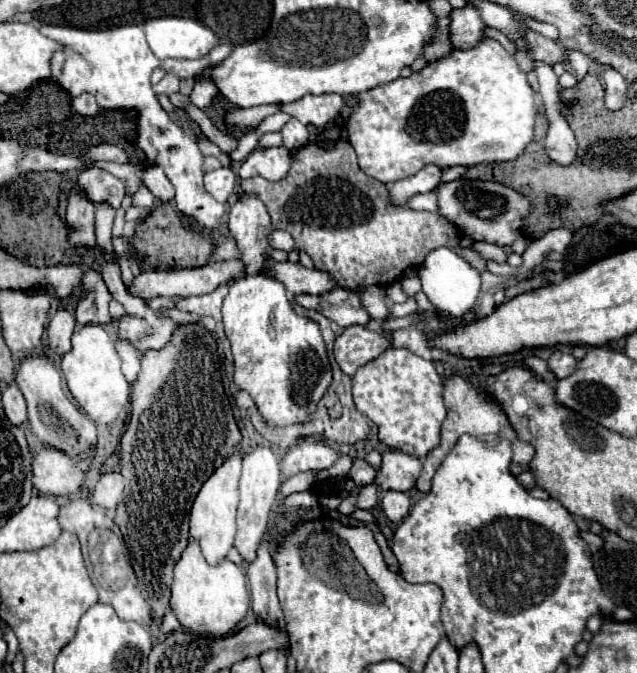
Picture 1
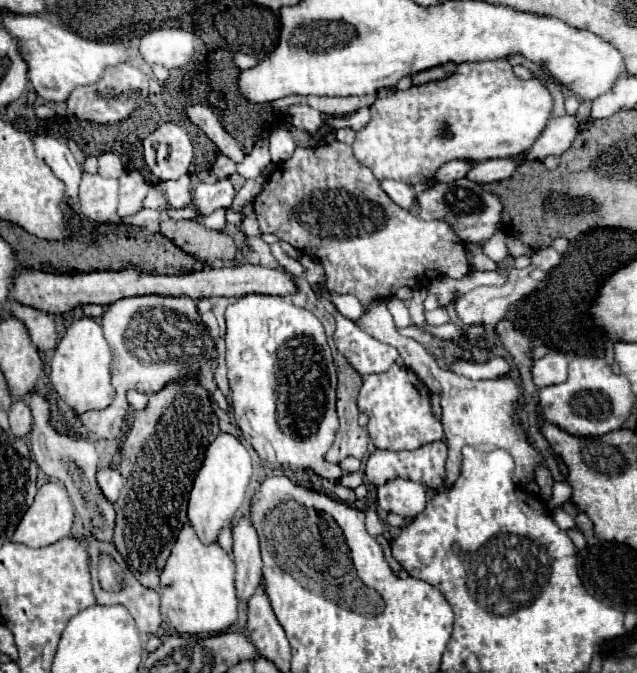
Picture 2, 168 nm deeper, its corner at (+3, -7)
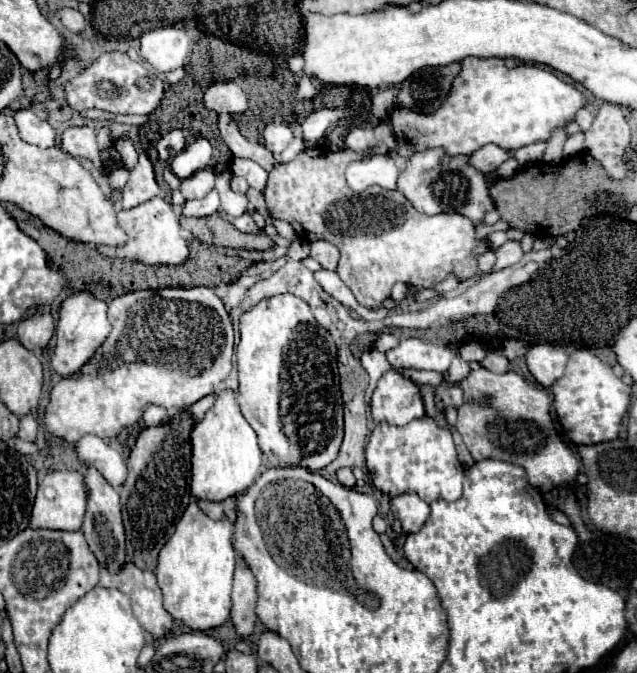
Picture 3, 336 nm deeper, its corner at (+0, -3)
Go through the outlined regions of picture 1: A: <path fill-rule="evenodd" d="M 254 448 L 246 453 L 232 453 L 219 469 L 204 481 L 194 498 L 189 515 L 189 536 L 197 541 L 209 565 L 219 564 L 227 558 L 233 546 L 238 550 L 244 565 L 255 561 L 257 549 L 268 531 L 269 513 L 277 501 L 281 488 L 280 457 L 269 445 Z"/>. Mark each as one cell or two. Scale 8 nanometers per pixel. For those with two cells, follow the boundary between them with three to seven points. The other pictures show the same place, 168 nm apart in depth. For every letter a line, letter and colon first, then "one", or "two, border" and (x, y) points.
A: two, border (243, 456), (238, 479), (238, 504), (236, 507), (234, 545)

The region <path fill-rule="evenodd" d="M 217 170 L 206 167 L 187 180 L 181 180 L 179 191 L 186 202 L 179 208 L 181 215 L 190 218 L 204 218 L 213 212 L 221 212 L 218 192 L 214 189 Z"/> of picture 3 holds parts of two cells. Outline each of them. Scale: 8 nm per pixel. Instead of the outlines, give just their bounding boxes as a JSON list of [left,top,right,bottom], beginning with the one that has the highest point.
[[179,167,217,200],[179,189,221,218]]

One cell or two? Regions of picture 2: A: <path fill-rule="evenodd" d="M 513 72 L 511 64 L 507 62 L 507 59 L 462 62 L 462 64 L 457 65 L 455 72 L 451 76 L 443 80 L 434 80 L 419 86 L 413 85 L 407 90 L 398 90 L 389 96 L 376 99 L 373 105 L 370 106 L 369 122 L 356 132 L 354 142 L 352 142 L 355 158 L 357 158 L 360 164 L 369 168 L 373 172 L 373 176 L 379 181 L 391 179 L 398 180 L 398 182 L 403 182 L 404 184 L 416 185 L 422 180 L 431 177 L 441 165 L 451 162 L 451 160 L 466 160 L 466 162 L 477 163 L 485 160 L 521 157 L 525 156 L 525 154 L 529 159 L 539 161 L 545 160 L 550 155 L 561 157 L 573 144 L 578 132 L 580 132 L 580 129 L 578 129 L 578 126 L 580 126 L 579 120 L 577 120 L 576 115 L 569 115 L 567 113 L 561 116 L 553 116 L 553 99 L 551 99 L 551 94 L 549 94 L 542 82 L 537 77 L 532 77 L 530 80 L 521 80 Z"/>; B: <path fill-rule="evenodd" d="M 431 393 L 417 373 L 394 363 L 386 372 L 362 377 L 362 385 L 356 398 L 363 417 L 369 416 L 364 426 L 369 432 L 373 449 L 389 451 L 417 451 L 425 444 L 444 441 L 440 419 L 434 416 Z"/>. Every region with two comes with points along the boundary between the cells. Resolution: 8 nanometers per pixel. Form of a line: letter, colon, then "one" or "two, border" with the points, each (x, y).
A: two, border (552, 116), (546, 121), (544, 128), (533, 141), (526, 154)
B: one

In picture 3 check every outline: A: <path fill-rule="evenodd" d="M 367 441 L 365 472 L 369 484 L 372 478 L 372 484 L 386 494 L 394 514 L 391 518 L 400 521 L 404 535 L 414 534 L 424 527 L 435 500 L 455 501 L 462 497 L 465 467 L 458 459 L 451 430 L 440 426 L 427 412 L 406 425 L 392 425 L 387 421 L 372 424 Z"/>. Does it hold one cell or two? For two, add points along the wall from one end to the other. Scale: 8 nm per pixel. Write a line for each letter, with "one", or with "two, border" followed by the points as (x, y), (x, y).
A: two, border (388, 499), (401, 493), (413, 492), (429, 505)

